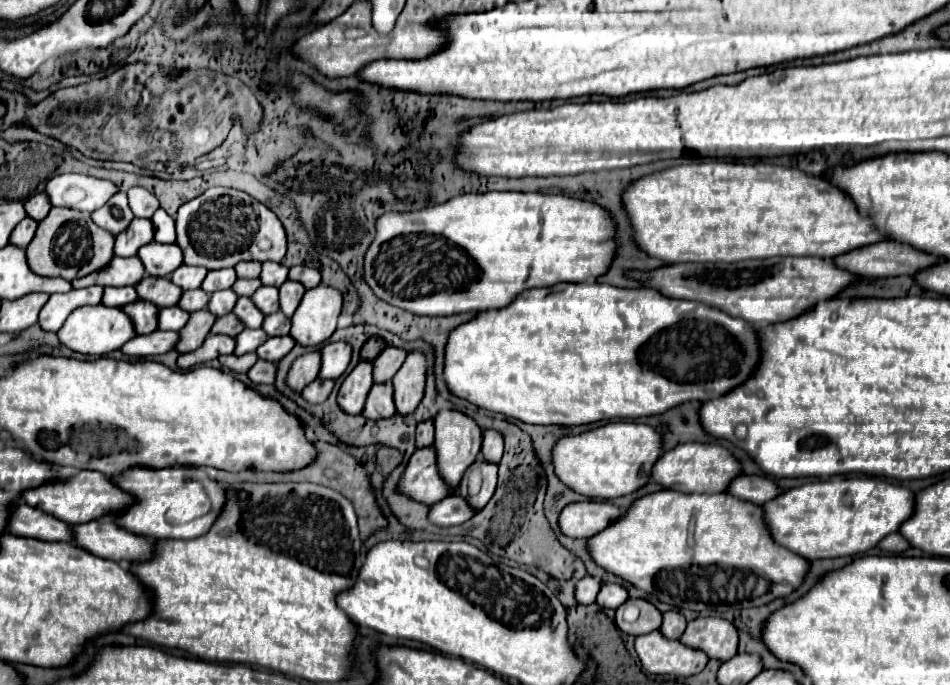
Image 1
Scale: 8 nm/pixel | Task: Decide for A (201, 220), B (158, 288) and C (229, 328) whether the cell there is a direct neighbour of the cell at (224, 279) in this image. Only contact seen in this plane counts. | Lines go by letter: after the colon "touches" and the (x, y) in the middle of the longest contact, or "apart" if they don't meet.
A: touches (220, 269)
B: apart
C: apart

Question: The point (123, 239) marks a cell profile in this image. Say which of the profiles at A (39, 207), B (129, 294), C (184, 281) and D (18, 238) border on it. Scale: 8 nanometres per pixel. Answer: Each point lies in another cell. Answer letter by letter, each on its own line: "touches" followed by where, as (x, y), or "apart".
A: apart
B: apart
C: apart
D: apart

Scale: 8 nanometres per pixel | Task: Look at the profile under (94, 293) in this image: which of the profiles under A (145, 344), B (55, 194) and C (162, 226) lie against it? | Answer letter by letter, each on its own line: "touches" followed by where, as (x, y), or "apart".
A: apart
B: apart
C: apart

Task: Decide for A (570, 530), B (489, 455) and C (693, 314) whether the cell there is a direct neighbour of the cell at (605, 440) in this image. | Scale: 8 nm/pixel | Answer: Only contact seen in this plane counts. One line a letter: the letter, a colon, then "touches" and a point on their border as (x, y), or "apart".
A: touches (598, 499)
B: apart
C: touches (620, 419)

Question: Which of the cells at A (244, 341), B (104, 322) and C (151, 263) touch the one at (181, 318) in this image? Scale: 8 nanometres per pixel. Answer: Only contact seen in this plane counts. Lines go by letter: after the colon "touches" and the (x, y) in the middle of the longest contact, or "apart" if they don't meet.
A: apart
B: apart
C: apart

